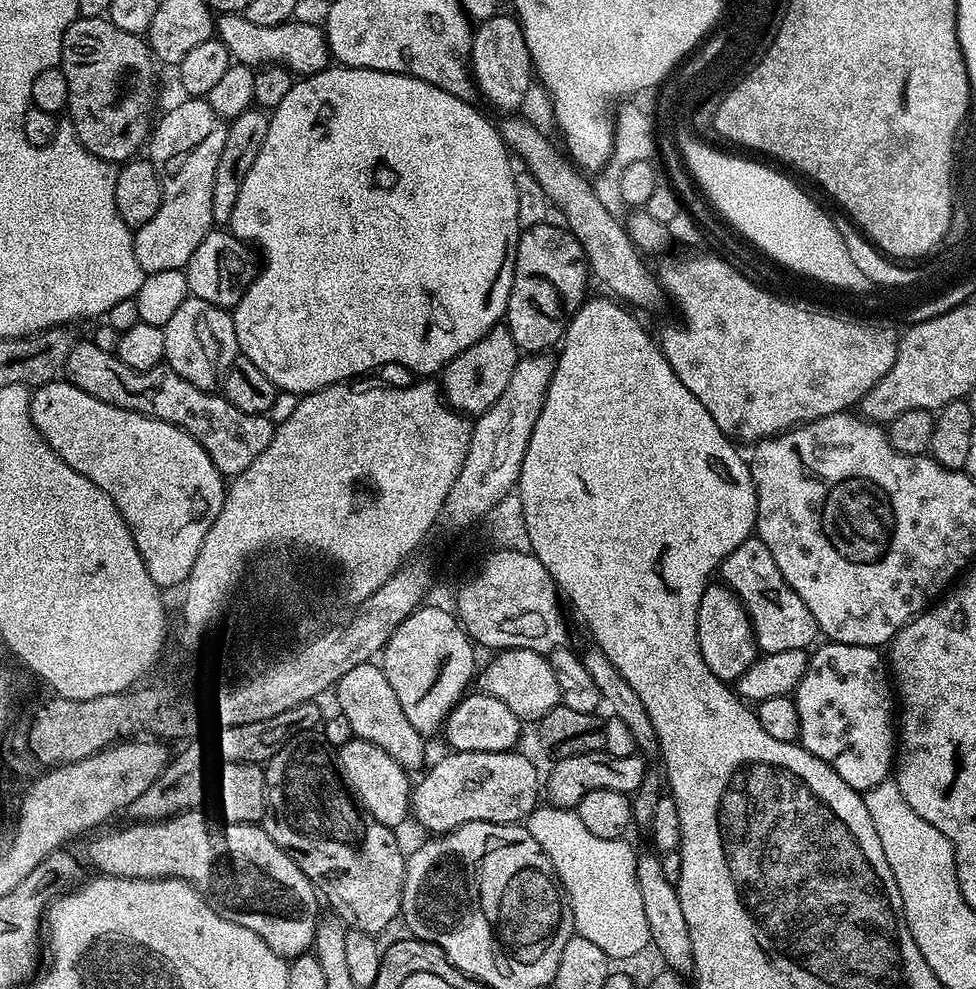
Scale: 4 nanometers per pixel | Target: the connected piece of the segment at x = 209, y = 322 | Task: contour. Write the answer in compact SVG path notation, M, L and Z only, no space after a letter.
M189 295L163 326L166 338L164 359L186 382L194 382L207 392L223 389L224 379L240 351L232 312L219 308L202 298Z

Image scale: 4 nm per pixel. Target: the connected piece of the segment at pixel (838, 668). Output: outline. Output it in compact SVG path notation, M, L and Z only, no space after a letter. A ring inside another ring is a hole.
M822 644L809 655L808 669L794 693L800 723L798 743L814 758L822 758L846 786L863 794L889 779L894 768L898 747L894 681L885 657L880 657L879 647Z

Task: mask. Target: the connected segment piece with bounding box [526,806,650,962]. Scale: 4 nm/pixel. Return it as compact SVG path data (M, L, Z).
M537 806L530 813L526 827L560 875L564 895L572 907L575 935L594 942L612 962L638 955L644 947L649 947L650 941L636 877L637 849L632 849L624 838L594 838L571 808L544 807Z

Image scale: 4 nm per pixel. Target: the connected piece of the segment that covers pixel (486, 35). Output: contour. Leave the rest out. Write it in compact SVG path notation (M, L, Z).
M501 14L479 21L472 34L470 67L476 91L481 97L484 95L484 100L490 107L504 112L500 114L519 113L516 111L523 106L532 84L534 88L534 73L530 50L526 50L526 38L515 15Z

